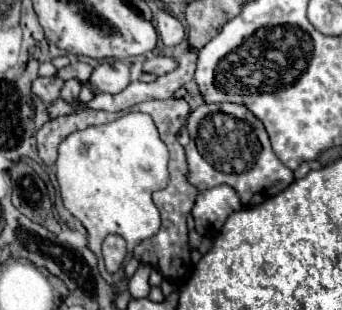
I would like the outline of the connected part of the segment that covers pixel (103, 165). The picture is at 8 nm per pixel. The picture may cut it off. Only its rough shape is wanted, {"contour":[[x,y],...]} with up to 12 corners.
{"contour":[[147,113],[75,131],[59,145],[63,205],[101,243],[131,253],[159,231],[151,195],[169,183]]}

